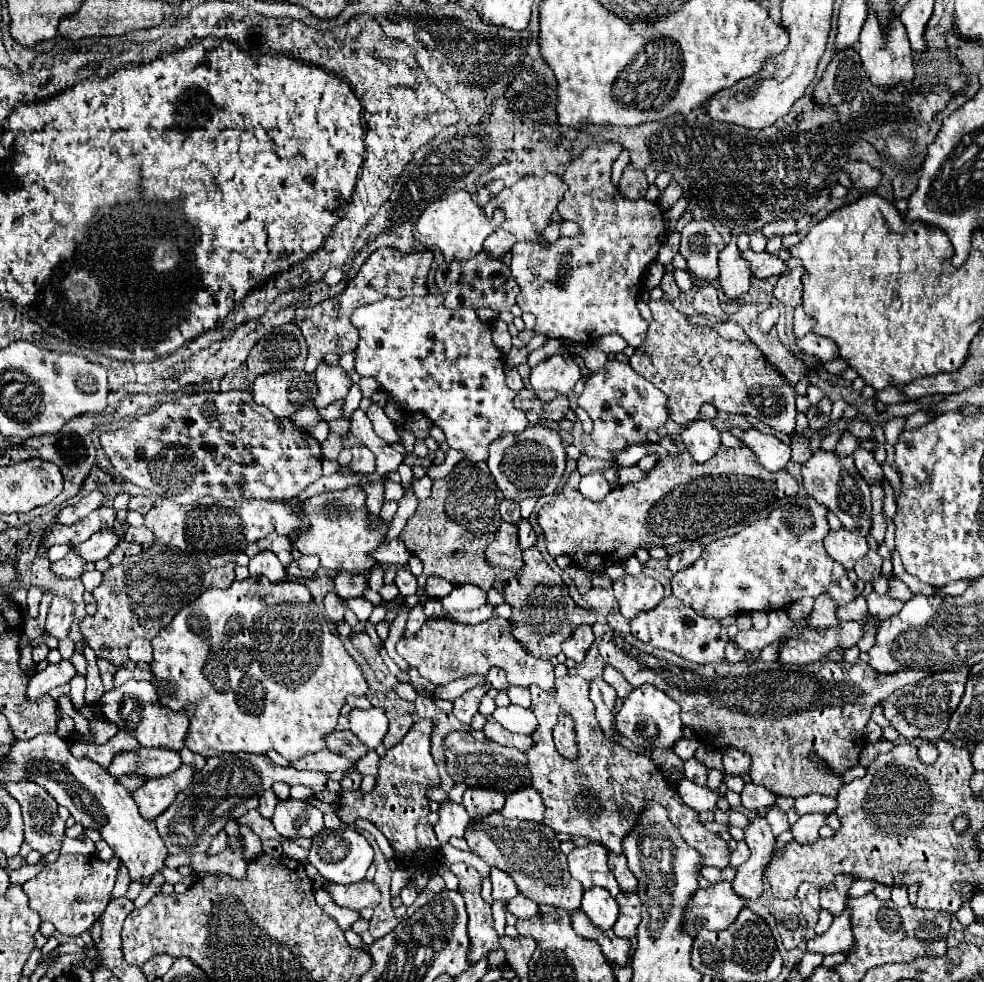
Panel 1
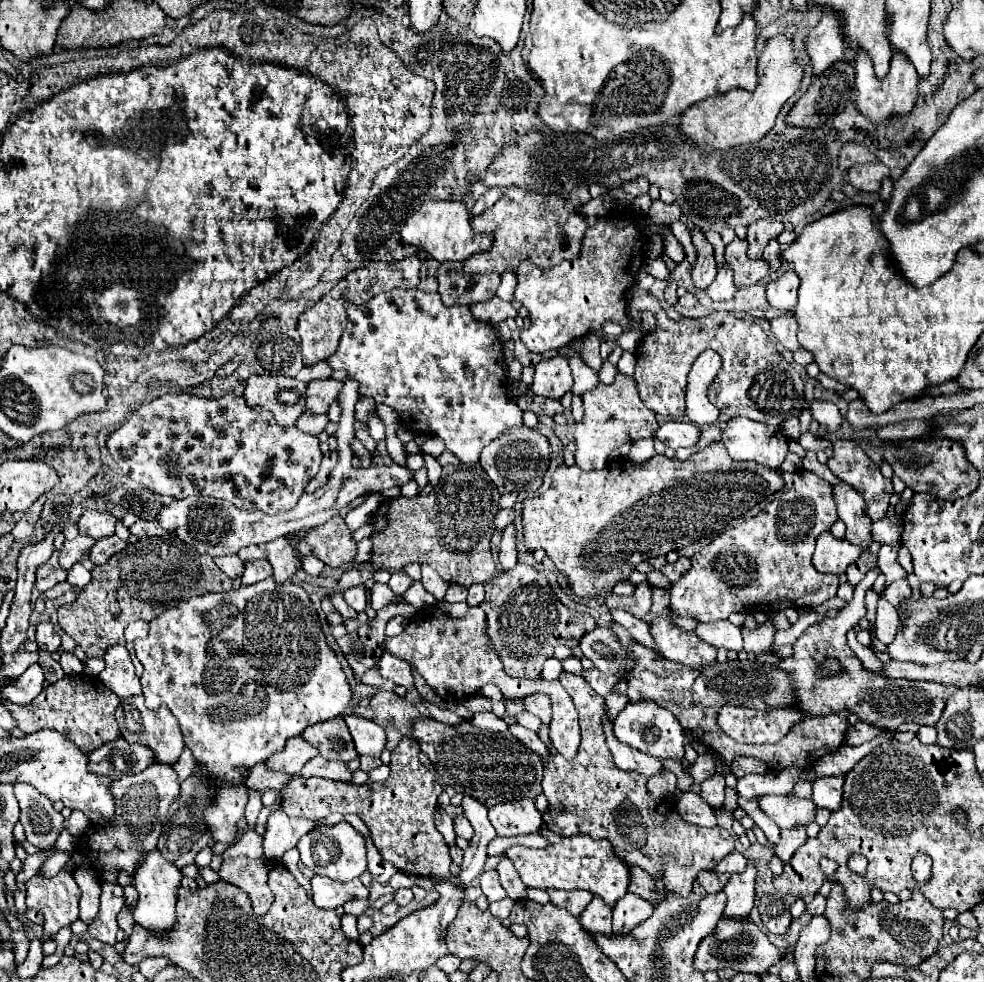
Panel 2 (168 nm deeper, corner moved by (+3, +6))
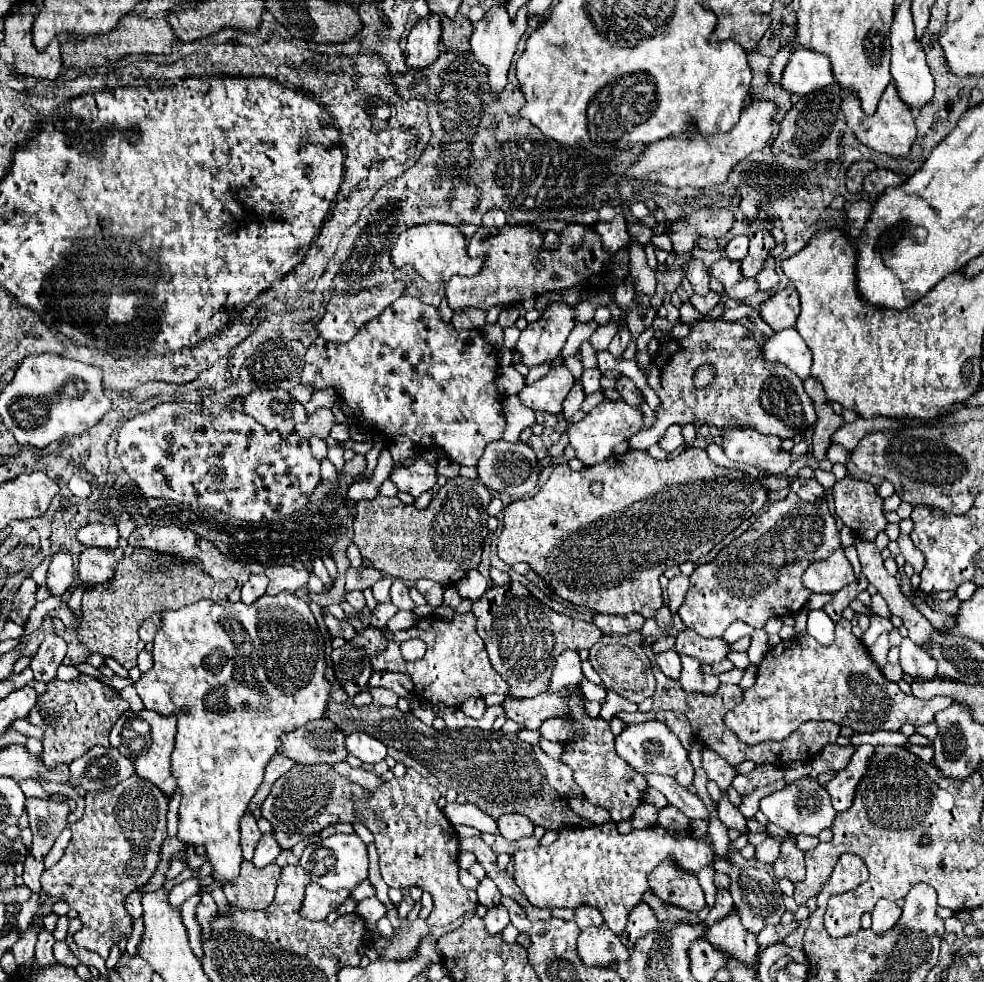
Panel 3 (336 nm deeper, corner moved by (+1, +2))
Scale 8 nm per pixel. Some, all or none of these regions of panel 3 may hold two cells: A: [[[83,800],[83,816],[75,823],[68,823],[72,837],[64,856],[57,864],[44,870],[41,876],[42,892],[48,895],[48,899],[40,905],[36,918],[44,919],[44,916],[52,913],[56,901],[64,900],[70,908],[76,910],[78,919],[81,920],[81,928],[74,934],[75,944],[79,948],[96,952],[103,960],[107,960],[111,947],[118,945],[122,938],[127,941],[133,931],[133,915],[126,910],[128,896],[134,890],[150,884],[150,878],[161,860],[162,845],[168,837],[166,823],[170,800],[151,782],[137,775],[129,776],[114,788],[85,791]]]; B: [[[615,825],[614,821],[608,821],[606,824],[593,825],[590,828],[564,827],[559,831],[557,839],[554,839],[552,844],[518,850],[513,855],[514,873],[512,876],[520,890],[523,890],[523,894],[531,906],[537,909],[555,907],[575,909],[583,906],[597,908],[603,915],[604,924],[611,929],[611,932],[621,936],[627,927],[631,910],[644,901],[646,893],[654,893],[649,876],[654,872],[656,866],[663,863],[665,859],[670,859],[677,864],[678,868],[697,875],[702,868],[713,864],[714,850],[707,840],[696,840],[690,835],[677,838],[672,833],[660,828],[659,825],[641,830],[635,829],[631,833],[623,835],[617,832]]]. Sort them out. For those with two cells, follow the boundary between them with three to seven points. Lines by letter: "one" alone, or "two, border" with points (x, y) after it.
A: one
B: one

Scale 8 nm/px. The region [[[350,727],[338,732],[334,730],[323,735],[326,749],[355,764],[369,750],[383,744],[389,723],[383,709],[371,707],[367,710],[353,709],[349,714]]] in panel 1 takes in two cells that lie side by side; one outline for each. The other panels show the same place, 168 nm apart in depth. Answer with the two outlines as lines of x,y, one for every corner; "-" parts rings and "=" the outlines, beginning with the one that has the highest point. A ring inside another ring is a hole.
353,709
349,714
349,720
349,730
362,741
362,745
367,746
367,749
375,750
376,746
383,744
389,728
383,709
=
335,729
323,735
323,741
325,742
326,749
330,753
347,758
347,761
352,762
354,766
369,751
367,746
362,745
362,741
349,729
343,730
343,732
338,732

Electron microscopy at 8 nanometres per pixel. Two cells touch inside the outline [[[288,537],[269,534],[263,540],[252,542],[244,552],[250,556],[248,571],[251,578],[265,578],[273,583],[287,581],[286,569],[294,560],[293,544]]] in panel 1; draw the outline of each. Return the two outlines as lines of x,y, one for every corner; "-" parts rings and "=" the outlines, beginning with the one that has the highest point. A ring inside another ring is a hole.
269,534
269,537
263,540
257,540
257,542
252,542
244,552
250,556
258,555
265,550
269,550
270,553
276,554
278,560
282,563
283,569
287,569
291,562
294,560
292,558
293,544
288,537
279,537
279,534
=
265,550
258,555
253,556
248,564
248,571
251,578
265,578
273,583
287,581
287,571
283,569
282,563
276,557
276,554

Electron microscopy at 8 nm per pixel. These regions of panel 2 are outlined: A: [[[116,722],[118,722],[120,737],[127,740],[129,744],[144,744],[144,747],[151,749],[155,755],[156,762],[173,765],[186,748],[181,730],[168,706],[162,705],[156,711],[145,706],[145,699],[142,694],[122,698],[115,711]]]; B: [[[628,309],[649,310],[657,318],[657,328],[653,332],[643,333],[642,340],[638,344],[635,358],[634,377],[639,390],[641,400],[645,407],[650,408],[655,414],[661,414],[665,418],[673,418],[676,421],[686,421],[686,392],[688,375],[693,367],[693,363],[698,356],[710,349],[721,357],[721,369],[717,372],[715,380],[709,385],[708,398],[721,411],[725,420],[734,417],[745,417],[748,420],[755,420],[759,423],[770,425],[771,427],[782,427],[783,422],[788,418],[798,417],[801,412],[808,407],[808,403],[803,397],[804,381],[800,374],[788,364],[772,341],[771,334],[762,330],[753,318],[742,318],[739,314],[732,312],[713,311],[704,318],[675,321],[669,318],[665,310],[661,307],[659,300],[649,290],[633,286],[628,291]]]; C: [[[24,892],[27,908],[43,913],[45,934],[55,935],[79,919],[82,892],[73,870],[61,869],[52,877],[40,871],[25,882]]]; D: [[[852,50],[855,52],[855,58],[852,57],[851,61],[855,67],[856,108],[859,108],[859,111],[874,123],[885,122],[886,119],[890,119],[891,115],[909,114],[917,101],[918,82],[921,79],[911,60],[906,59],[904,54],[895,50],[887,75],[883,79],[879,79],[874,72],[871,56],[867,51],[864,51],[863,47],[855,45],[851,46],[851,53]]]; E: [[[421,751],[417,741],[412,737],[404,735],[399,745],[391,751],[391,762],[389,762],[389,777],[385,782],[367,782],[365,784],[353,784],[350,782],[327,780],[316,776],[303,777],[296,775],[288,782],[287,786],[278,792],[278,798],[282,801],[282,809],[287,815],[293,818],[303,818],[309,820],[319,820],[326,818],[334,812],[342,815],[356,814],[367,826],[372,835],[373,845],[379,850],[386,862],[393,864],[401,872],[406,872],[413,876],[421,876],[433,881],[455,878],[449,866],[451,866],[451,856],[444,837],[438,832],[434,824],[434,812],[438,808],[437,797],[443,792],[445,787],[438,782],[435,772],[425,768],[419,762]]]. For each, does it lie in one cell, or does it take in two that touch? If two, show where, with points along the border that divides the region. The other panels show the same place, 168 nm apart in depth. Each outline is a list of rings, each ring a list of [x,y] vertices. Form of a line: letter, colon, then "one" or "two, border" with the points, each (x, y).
A: one
B: one
C: one
D: one
E: one

